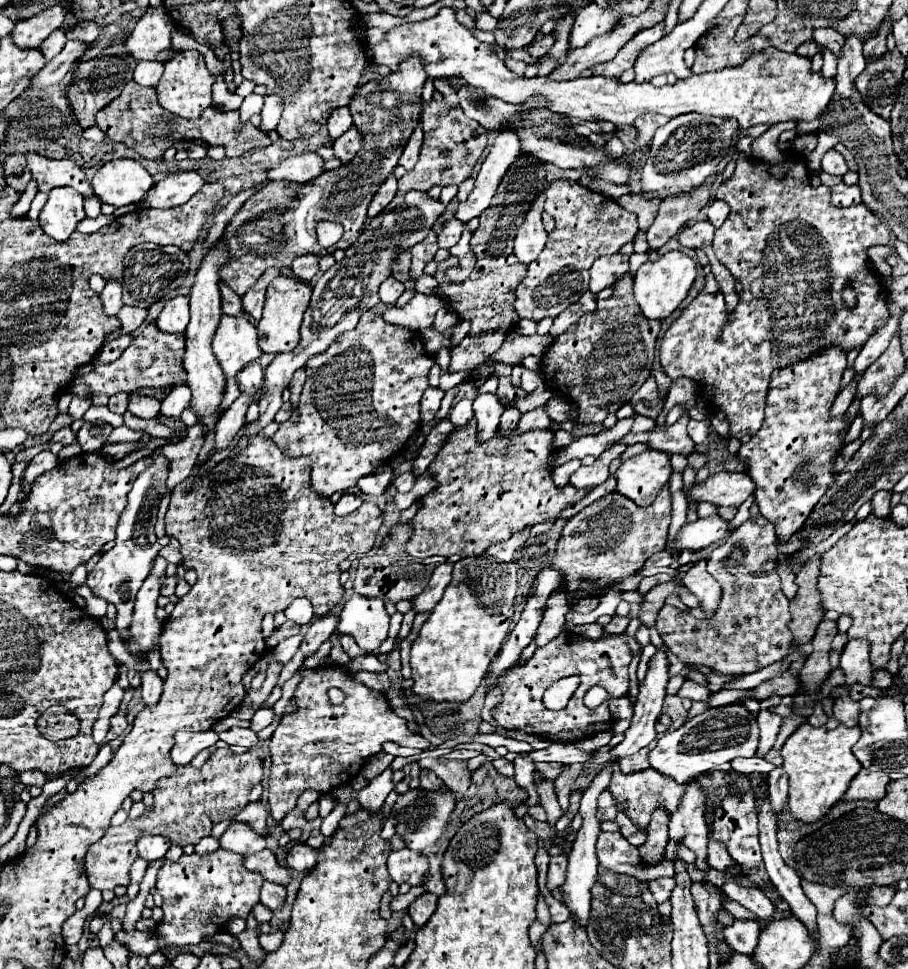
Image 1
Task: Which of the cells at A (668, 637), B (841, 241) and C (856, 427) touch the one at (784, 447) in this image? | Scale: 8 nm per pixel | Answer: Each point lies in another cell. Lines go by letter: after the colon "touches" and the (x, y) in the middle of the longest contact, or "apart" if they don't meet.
A: touches (771, 523)
B: touches (786, 365)
C: touches (846, 433)

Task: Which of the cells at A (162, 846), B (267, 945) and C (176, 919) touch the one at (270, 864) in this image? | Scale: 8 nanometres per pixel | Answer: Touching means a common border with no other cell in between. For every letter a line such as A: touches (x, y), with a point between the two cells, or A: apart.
A: apart
B: apart
C: touches (251, 870)

